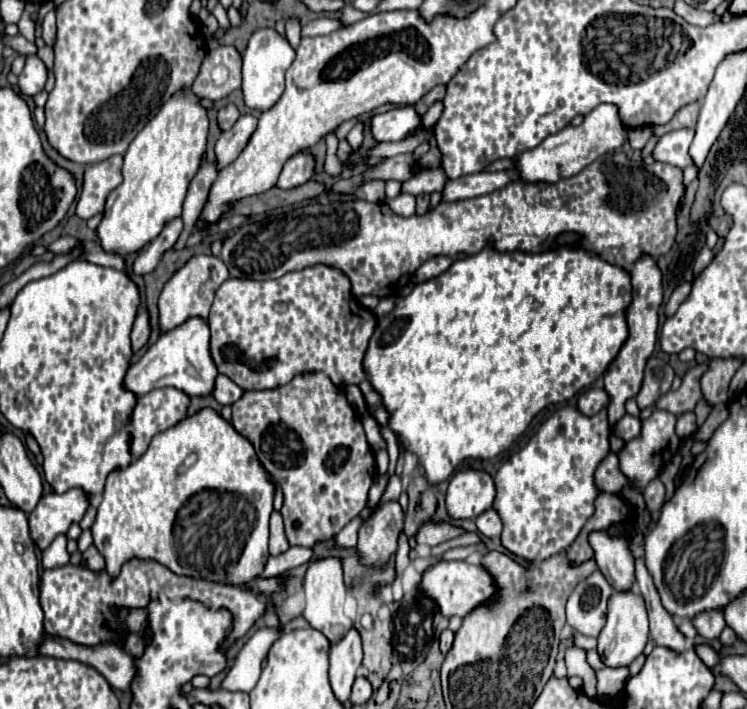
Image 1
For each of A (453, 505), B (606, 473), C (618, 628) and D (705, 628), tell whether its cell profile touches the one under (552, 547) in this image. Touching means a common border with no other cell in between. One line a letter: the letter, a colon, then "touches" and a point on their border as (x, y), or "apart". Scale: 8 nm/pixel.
A: touches (495, 492)
B: touches (596, 469)
C: apart
D: apart

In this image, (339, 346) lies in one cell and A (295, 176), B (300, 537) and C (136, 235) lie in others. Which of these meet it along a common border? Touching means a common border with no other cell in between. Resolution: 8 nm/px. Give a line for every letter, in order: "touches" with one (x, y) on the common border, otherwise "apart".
A: apart
B: touches (297, 376)
C: apart

